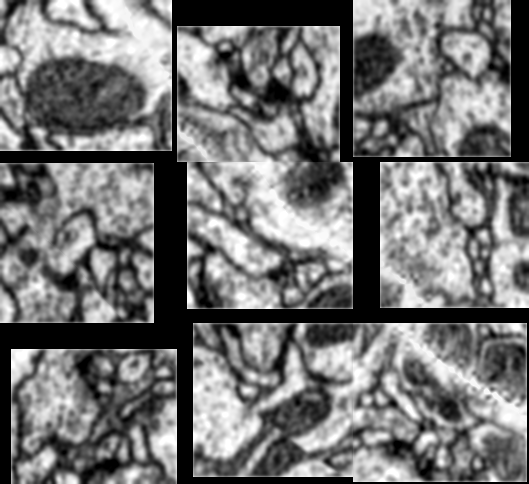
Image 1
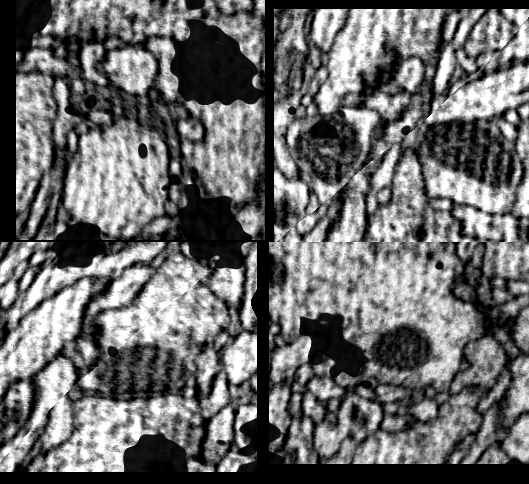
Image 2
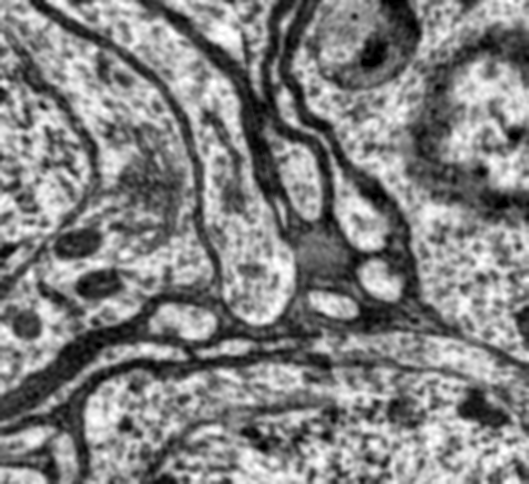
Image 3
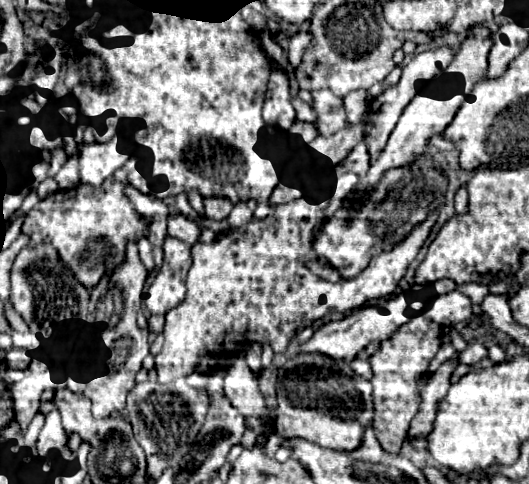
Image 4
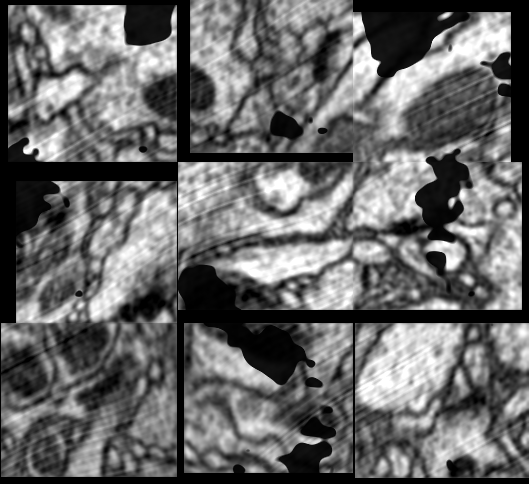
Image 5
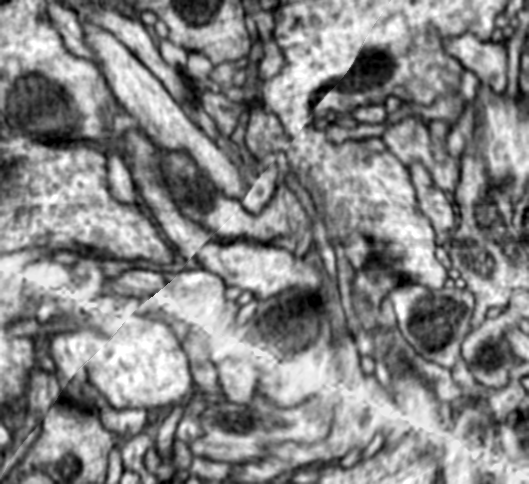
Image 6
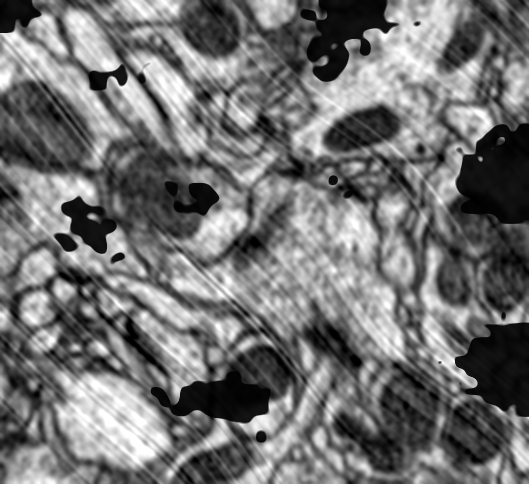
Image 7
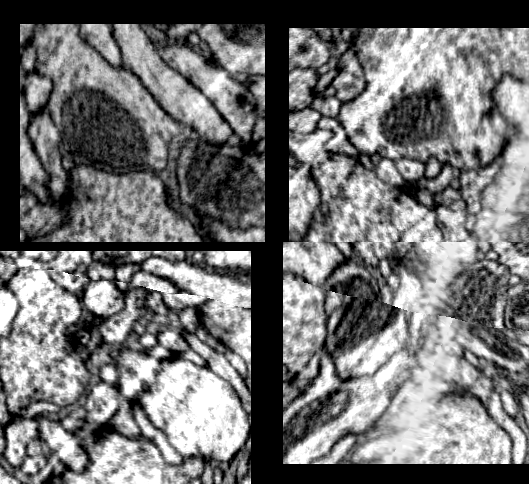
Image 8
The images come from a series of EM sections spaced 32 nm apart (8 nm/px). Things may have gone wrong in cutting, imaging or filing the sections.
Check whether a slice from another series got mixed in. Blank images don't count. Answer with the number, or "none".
3

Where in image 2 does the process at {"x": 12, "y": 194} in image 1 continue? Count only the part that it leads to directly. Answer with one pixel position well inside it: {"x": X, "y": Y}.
{"x": 245, "y": 356}

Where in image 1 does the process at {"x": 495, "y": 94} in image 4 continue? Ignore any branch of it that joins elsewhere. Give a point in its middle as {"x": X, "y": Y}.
{"x": 73, "y": 78}

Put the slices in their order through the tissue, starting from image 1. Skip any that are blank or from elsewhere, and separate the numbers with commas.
1, 7, 8, 4, 5, 6, 2

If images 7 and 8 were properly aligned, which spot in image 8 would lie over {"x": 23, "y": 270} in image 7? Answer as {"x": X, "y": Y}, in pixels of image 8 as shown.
{"x": 62, "y": 257}

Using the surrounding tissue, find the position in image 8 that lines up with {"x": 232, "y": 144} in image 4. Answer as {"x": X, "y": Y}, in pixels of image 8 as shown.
{"x": 393, "y": 105}

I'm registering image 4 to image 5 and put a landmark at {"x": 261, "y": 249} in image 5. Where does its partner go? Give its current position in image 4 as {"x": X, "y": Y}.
{"x": 335, "y": 324}

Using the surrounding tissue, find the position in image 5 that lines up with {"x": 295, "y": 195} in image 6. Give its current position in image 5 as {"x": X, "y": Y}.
{"x": 233, "y": 202}

